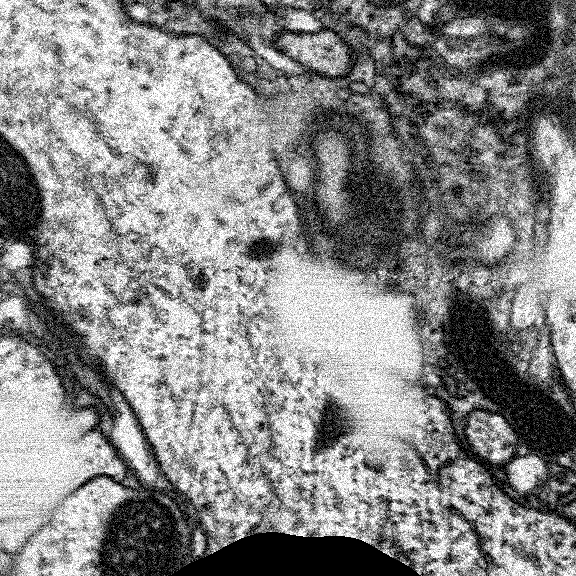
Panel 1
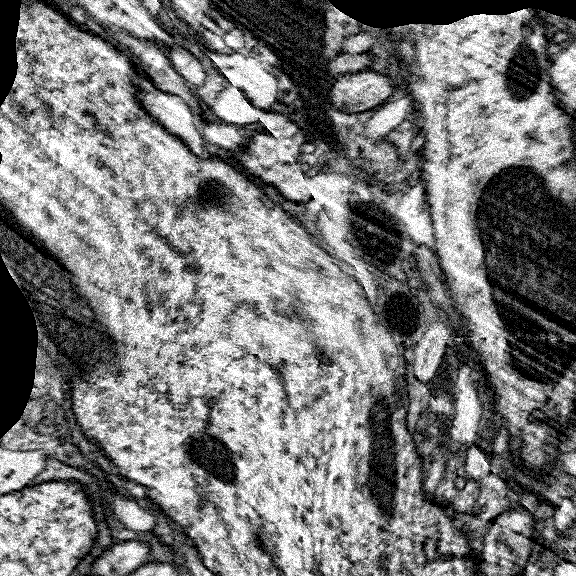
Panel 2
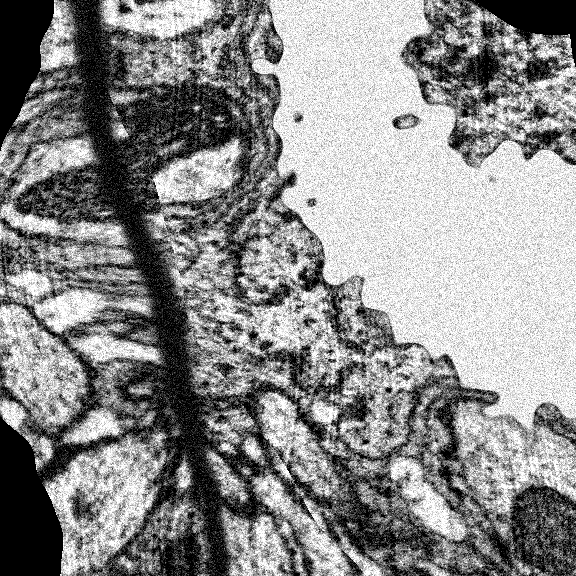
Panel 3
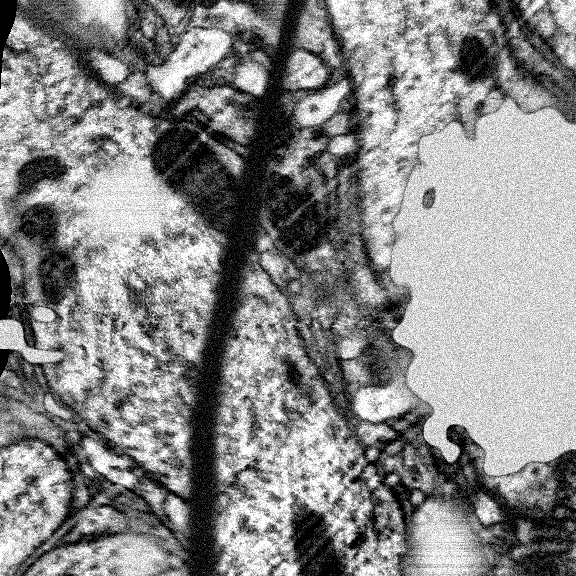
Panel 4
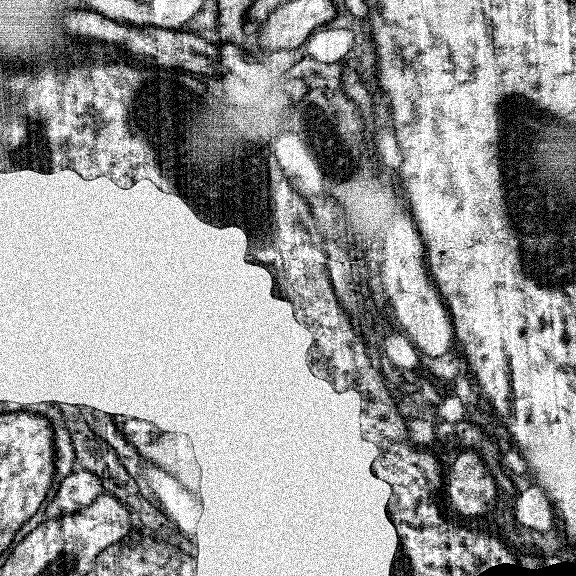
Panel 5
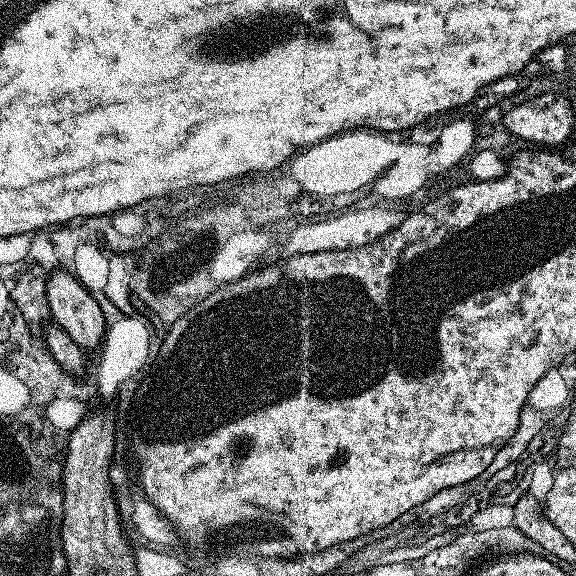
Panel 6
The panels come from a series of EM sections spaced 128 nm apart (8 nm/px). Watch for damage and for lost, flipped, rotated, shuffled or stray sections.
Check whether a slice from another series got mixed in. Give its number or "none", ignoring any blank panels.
3

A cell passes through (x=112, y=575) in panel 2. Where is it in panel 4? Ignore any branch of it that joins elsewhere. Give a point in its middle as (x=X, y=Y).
(x=100, y=520)

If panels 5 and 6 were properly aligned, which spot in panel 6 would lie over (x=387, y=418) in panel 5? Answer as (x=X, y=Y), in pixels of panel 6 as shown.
(x=459, y=192)

